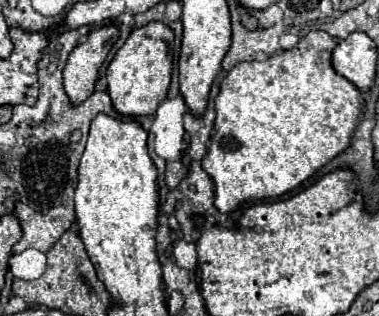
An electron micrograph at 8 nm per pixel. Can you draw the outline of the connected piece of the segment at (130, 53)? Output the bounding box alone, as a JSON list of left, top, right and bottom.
[106,22,174,118]

